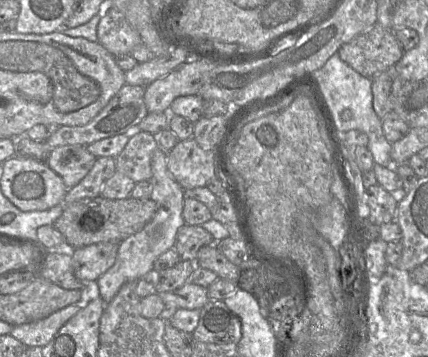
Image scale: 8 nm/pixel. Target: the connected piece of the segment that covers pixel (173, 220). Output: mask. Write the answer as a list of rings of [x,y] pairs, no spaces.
[[[158,147],[151,158],[151,171],[149,182],[152,192],[149,199],[157,204],[157,210],[142,230],[118,243],[114,264],[95,281],[99,296],[105,303],[109,303],[125,283],[137,281],[149,272],[155,260],[174,247],[177,232],[185,225],[182,217],[184,189],[173,179],[167,169],[167,152]]]

